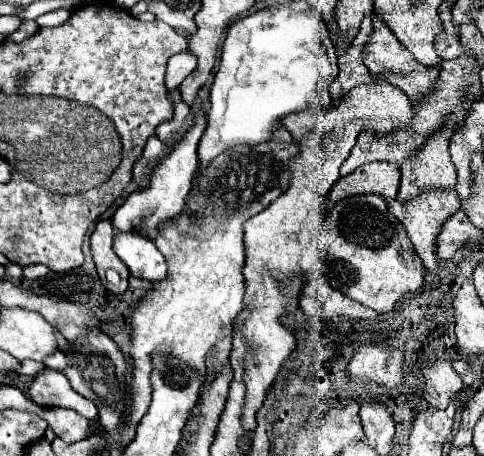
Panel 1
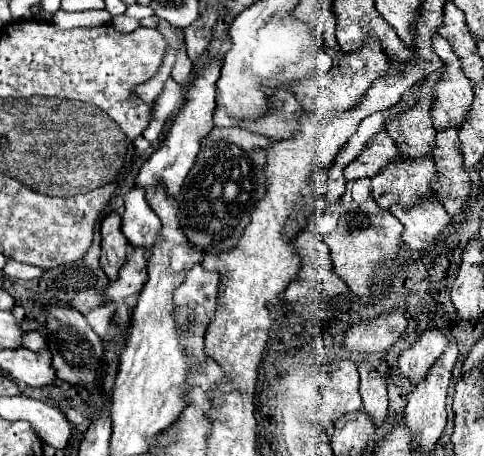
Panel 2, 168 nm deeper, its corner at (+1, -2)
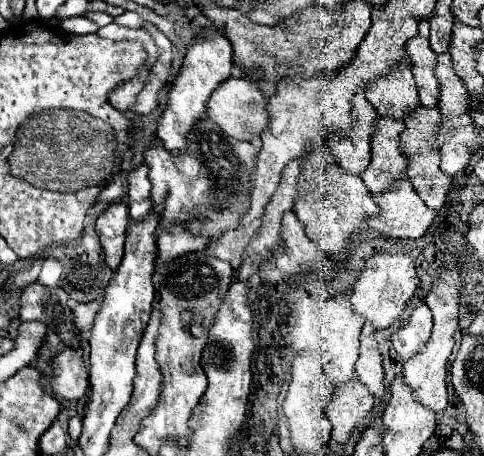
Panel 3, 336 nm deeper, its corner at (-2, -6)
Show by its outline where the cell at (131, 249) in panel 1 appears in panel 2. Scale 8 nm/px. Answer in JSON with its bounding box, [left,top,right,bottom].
[123,186,159,250]

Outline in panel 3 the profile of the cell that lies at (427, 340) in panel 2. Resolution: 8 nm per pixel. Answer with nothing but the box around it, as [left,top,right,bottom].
[392,304,434,362]

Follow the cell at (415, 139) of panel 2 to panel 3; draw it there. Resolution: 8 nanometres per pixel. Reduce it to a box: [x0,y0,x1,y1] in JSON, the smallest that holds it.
[366,70,420,120]

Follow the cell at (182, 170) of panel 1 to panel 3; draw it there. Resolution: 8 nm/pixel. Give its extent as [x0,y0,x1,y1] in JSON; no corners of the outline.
[158,30,232,152]

